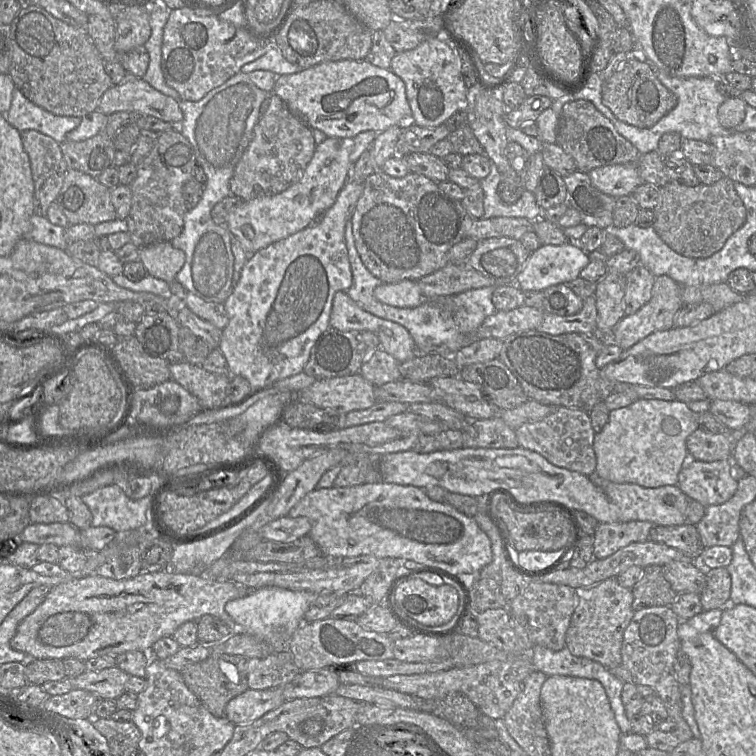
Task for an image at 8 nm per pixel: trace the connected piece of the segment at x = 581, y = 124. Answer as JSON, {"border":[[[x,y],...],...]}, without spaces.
{"border":[[[576,100],[564,104],[559,115],[557,142],[573,157],[578,171],[588,173],[594,168],[616,165],[636,164],[640,153],[625,139],[591,101]]]}

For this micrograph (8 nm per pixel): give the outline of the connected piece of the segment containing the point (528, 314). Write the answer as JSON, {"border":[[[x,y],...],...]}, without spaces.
{"border":[[[525,305],[510,311],[496,311],[483,321],[474,335],[476,340],[484,338],[503,340],[518,332],[537,330],[543,321],[543,317],[542,309]]]}

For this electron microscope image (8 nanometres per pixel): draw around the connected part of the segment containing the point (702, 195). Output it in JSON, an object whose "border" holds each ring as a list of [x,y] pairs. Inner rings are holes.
{"border":[[[723,177],[712,185],[687,186],[668,182],[659,189],[659,202],[653,209],[655,229],[659,237],[676,253],[689,258],[708,258],[718,252],[727,239],[746,221],[746,208],[737,194],[734,182]]]}

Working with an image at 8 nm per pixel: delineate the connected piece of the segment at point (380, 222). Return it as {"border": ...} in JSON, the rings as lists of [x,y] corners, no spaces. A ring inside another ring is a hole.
{"border":[[[376,170],[364,182],[364,191],[351,221],[355,245],[363,264],[374,277],[392,284],[404,280],[418,281],[445,267],[449,263],[449,250],[465,238],[472,220],[461,201],[442,191],[438,183],[426,176],[409,172],[402,178],[396,178]]]}

